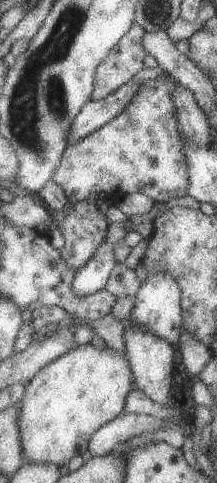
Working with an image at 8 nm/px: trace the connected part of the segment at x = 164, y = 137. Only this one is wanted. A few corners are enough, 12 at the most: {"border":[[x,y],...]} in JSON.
{"border":[[173,80],[69,143],[53,180],[71,203],[189,195]]}

